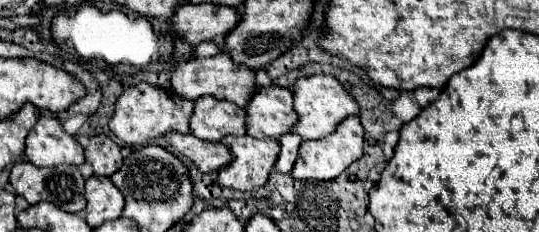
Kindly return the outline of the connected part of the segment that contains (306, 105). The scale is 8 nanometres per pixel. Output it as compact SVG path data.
M327 74L319 76L309 76L309 78L299 78L295 82L295 92L293 92L295 108L299 114L297 128L293 128L295 134L299 134L303 140L315 140L315 138L325 138L335 128L347 118L347 116L357 116L359 114L359 104L357 100L345 90L345 86Z

